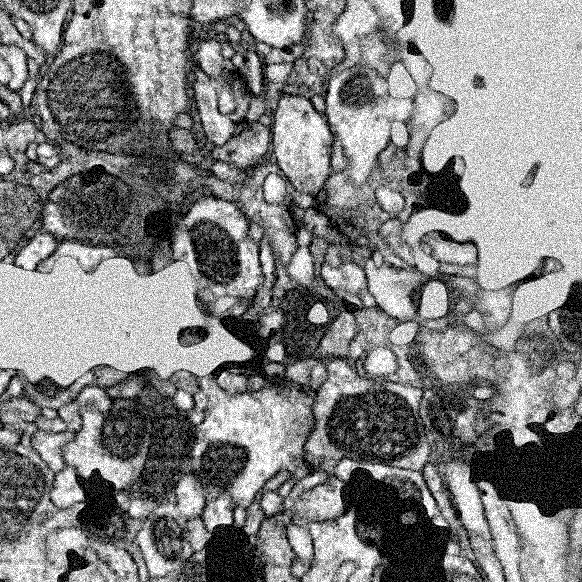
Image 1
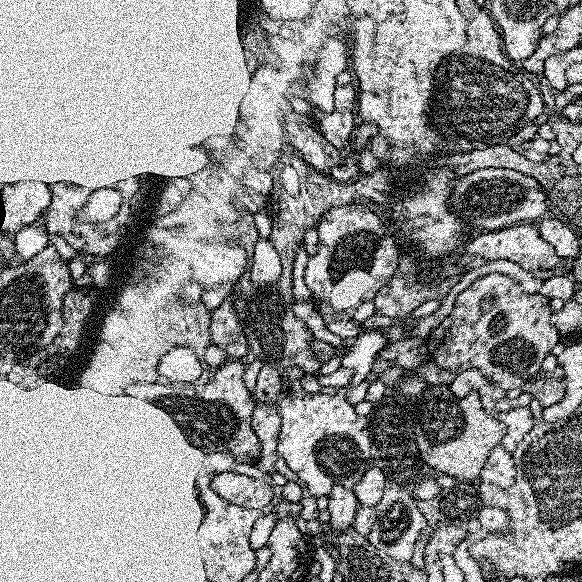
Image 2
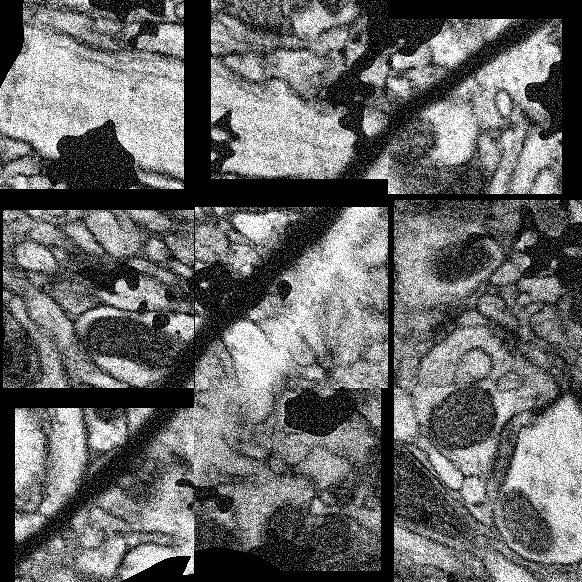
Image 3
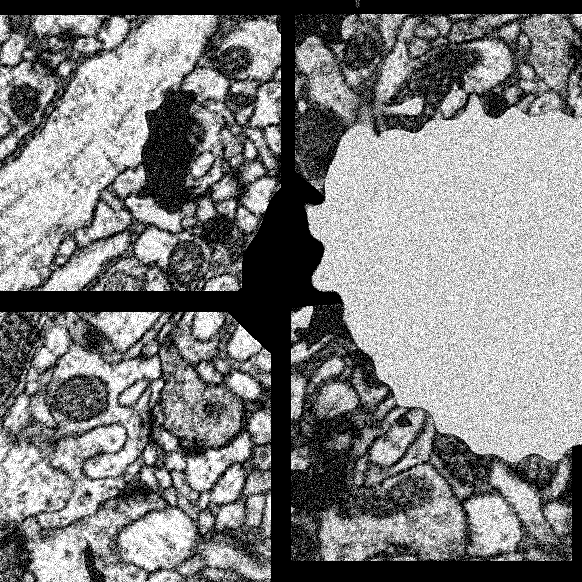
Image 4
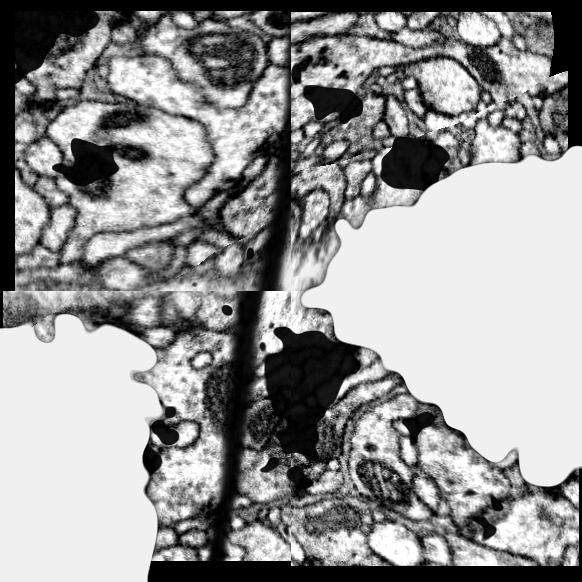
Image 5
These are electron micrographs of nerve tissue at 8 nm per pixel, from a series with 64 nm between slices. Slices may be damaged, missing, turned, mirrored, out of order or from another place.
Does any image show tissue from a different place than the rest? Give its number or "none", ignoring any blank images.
5

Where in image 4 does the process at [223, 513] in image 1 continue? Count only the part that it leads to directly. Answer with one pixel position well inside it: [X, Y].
[230, 486]

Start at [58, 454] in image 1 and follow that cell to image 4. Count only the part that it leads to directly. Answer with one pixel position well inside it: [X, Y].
[274, 96]

